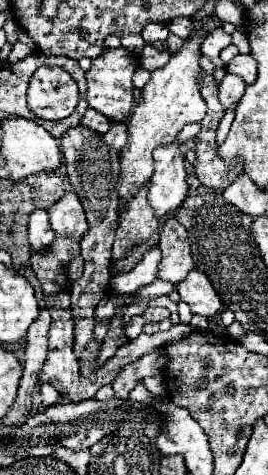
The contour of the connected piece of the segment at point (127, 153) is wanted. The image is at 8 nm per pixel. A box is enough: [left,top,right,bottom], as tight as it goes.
[118,26,206,206]

